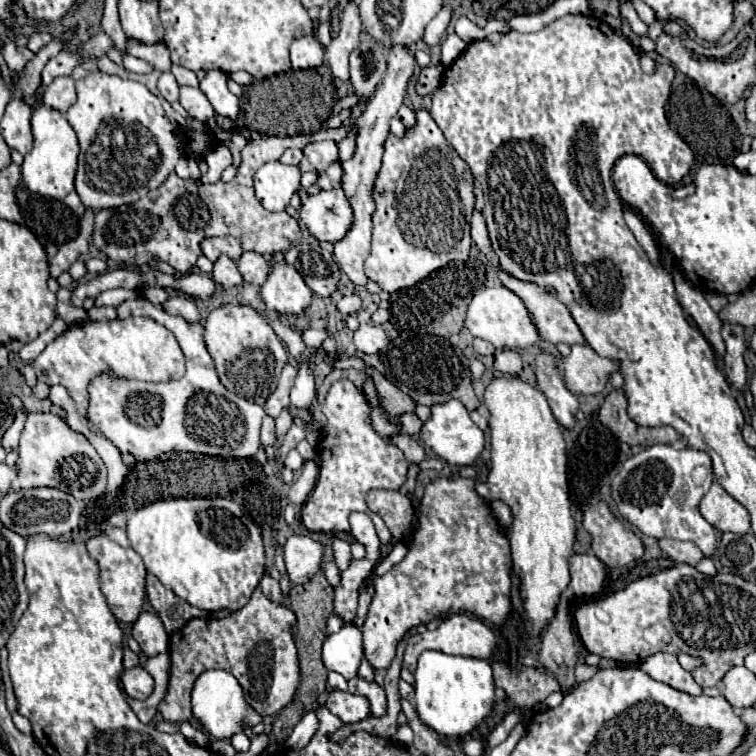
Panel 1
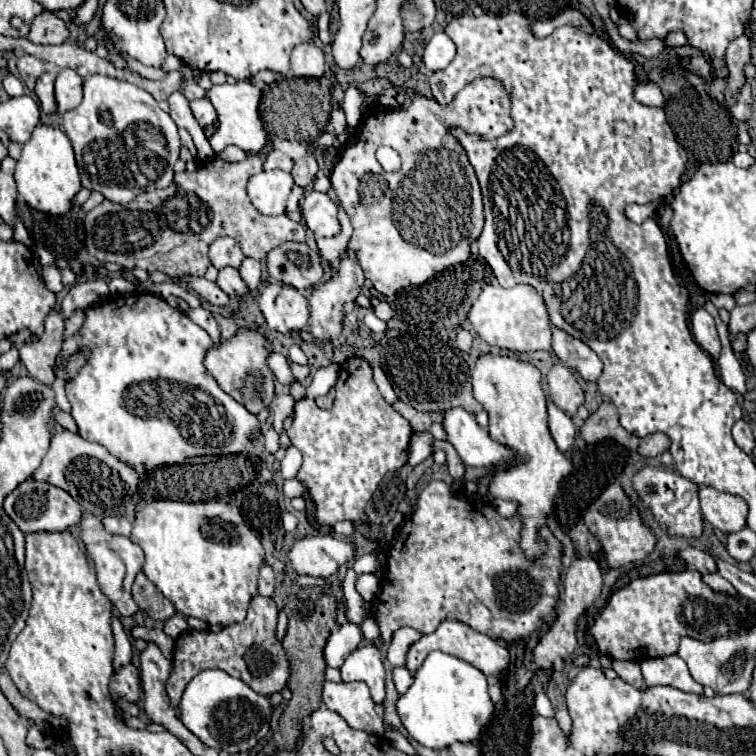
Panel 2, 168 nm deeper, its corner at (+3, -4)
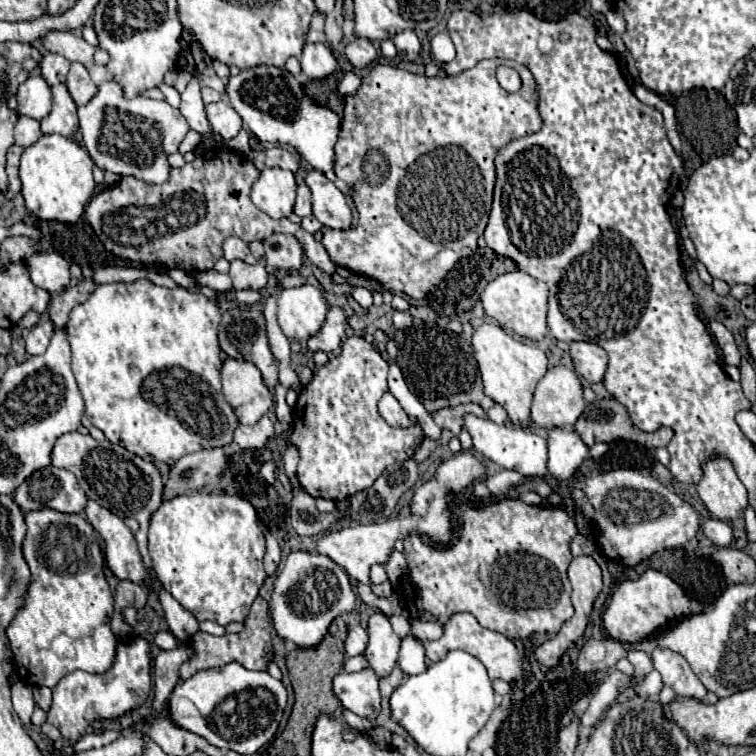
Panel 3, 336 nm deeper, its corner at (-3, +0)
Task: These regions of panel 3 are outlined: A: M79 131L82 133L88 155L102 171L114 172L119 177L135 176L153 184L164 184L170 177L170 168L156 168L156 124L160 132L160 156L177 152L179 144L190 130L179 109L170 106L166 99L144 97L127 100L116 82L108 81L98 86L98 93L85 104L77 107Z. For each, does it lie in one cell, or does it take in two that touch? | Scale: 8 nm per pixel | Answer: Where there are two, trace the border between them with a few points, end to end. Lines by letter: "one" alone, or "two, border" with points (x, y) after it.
A: one

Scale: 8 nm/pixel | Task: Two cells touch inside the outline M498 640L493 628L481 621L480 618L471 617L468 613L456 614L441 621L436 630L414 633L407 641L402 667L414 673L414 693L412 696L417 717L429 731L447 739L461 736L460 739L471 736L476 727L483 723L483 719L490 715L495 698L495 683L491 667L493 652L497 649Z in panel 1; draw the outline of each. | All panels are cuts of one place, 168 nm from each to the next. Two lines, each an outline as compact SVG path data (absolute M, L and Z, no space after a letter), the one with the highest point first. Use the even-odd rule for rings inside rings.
M468 613L456 614L456 616L450 616L441 621L436 630L427 630L422 634L414 633L413 636L410 635L404 652L402 667L414 673L418 666L419 655L425 652L425 650L433 649L449 655L491 661L491 658L494 656L493 652L498 647L497 642L496 634L493 633L493 628L489 624L481 621L480 618L471 617Z
M425 650L419 655L414 675L412 700L417 717L423 726L443 739L447 739L445 736L461 736L460 739L471 736L497 702L491 661L488 660Z

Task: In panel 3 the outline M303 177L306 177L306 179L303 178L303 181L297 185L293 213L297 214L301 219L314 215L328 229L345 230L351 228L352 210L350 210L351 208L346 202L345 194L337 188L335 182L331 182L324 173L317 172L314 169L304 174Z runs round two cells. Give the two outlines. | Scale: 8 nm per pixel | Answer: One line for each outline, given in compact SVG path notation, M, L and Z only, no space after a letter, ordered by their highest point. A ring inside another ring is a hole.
M312 170L304 174L303 182L311 192L313 215L328 229L351 228L352 210L346 196L322 172Z
M303 181L297 185L297 196L295 200L295 206L293 208L293 213L297 214L297 216L299 216L301 219L313 215L311 192L309 188L305 186Z

